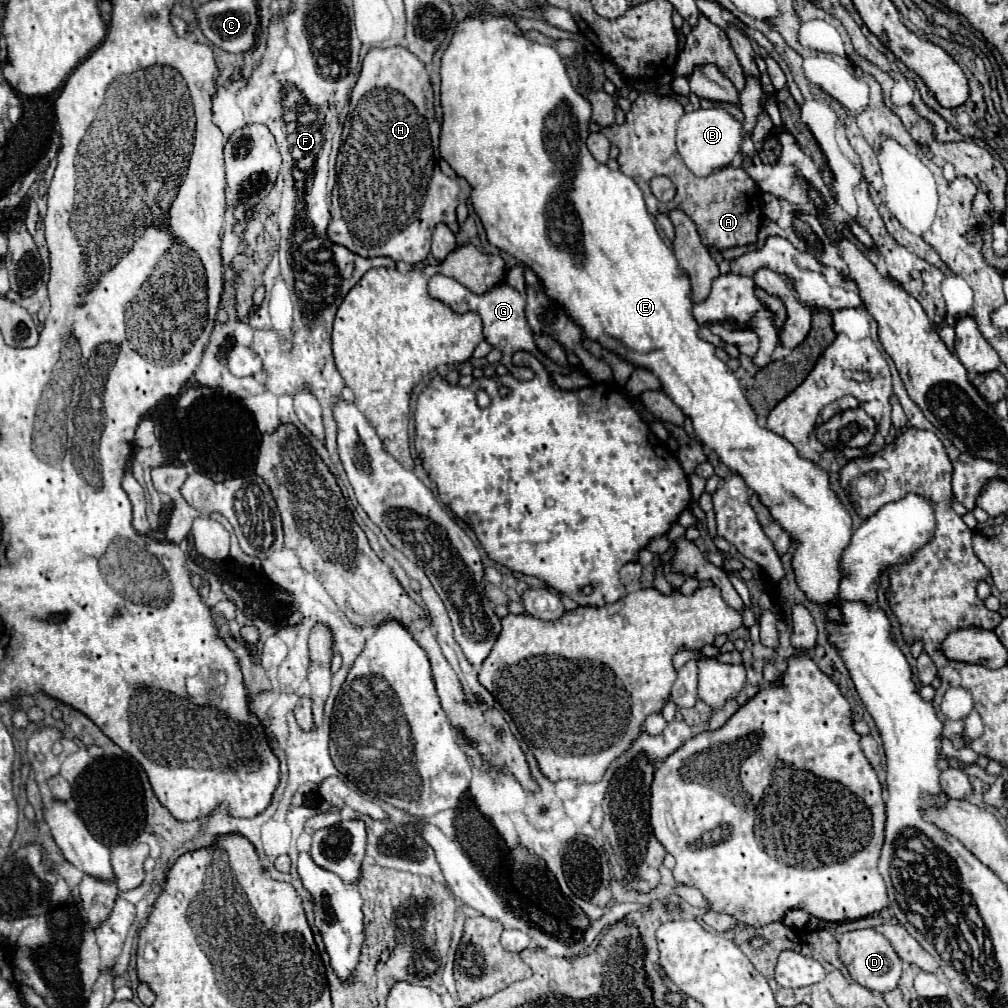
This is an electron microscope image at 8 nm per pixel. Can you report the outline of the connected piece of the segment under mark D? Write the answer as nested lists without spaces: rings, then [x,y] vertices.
[[[868,928],[868,930],[852,930],[852,932],[844,932],[840,936],[840,948],[838,948],[838,956],[844,962],[844,966],[848,968],[850,976],[864,988],[874,990],[874,992],[890,992],[896,990],[900,974],[902,974],[902,960],[900,956],[894,952],[894,948],[890,946],[890,942],[876,930]]]

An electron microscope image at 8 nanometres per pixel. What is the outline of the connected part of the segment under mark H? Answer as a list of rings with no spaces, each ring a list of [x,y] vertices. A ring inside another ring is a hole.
[[[394,46],[394,48],[386,48],[386,50],[380,50],[380,48],[372,48],[364,62],[362,62],[362,72],[360,72],[360,78],[352,90],[352,96],[350,96],[350,114],[348,114],[348,120],[344,124],[344,134],[342,134],[342,146],[340,146],[340,152],[338,152],[338,160],[336,160],[336,186],[332,190],[332,220],[330,220],[330,226],[328,226],[328,238],[334,242],[334,244],[340,244],[344,248],[348,248],[350,252],[358,254],[358,256],[364,256],[364,258],[374,258],[374,256],[388,256],[392,260],[404,260],[408,264],[418,264],[422,262],[428,252],[430,252],[430,238],[432,238],[432,232],[436,228],[436,224],[444,223],[450,227],[456,234],[459,229],[459,223],[456,217],[456,208],[460,202],[466,202],[470,198],[470,184],[464,180],[464,178],[448,178],[442,170],[440,170],[440,154],[438,154],[438,134],[440,134],[440,124],[434,116],[434,104],[432,104],[432,86],[430,86],[430,78],[428,78],[428,72],[426,72],[426,66],[412,54],[408,52],[408,48],[404,46]]]

